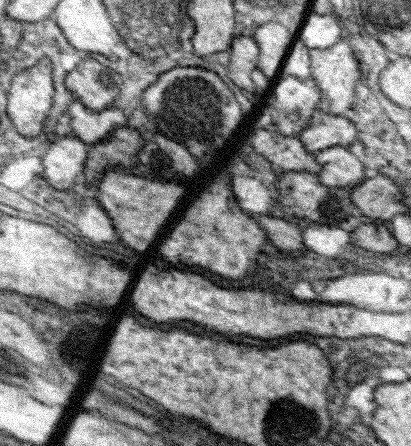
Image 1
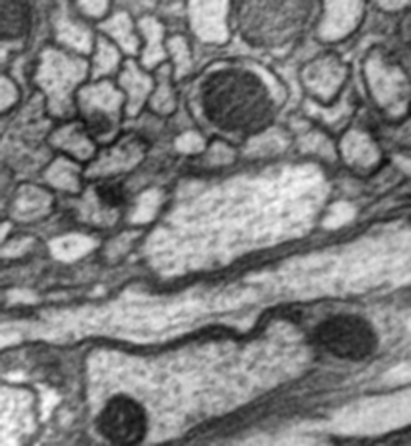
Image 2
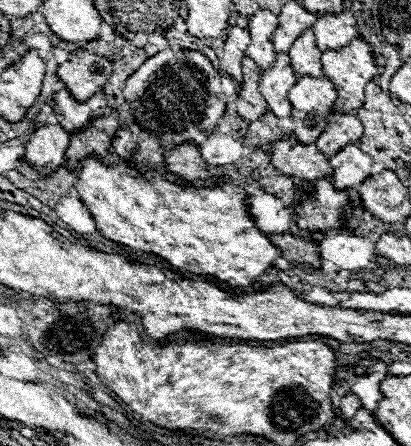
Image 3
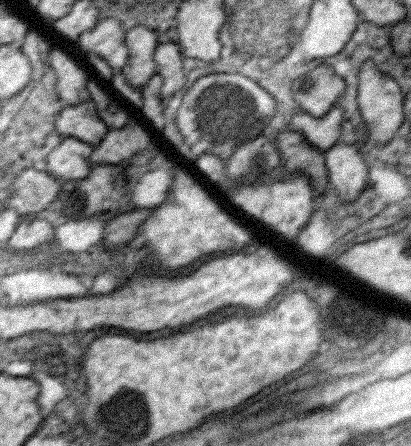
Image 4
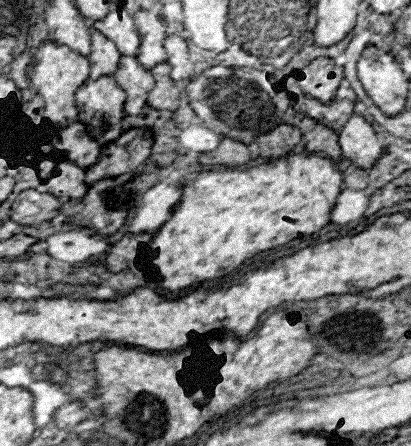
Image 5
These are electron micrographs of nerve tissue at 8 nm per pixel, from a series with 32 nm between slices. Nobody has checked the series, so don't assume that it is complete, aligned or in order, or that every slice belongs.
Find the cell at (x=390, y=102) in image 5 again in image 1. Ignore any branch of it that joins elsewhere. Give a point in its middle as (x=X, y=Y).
(x=30, y=100)

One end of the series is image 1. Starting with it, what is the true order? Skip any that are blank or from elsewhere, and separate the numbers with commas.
1, 4, 3, 2, 5

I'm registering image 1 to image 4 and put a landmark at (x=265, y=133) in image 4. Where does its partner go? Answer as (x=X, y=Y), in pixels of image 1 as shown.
(x=152, y=130)

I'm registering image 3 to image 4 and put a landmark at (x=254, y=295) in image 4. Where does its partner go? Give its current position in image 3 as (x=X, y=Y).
(x=163, y=323)

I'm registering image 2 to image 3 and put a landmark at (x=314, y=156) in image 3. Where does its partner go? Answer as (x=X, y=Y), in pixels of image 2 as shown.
(x=98, y=159)

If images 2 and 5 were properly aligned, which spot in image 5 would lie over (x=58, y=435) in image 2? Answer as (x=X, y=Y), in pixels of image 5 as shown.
(x=56, y=436)

